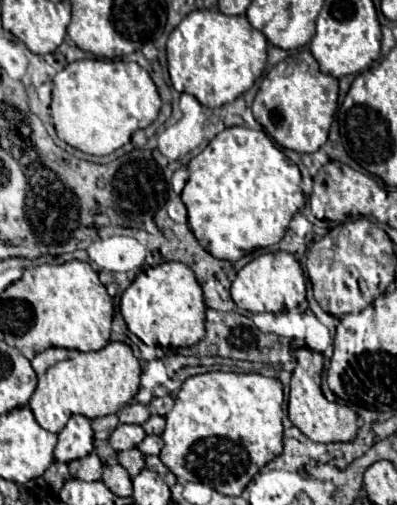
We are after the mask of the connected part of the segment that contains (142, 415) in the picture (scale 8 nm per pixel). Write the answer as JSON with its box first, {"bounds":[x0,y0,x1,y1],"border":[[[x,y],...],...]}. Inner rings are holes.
{"bounds":[116,401,150,425],"border":[[[134,401],[130,405],[124,405],[116,415],[118,415],[120,423],[136,423],[136,425],[142,425],[144,421],[148,421],[150,411],[148,411],[146,405]]]}

